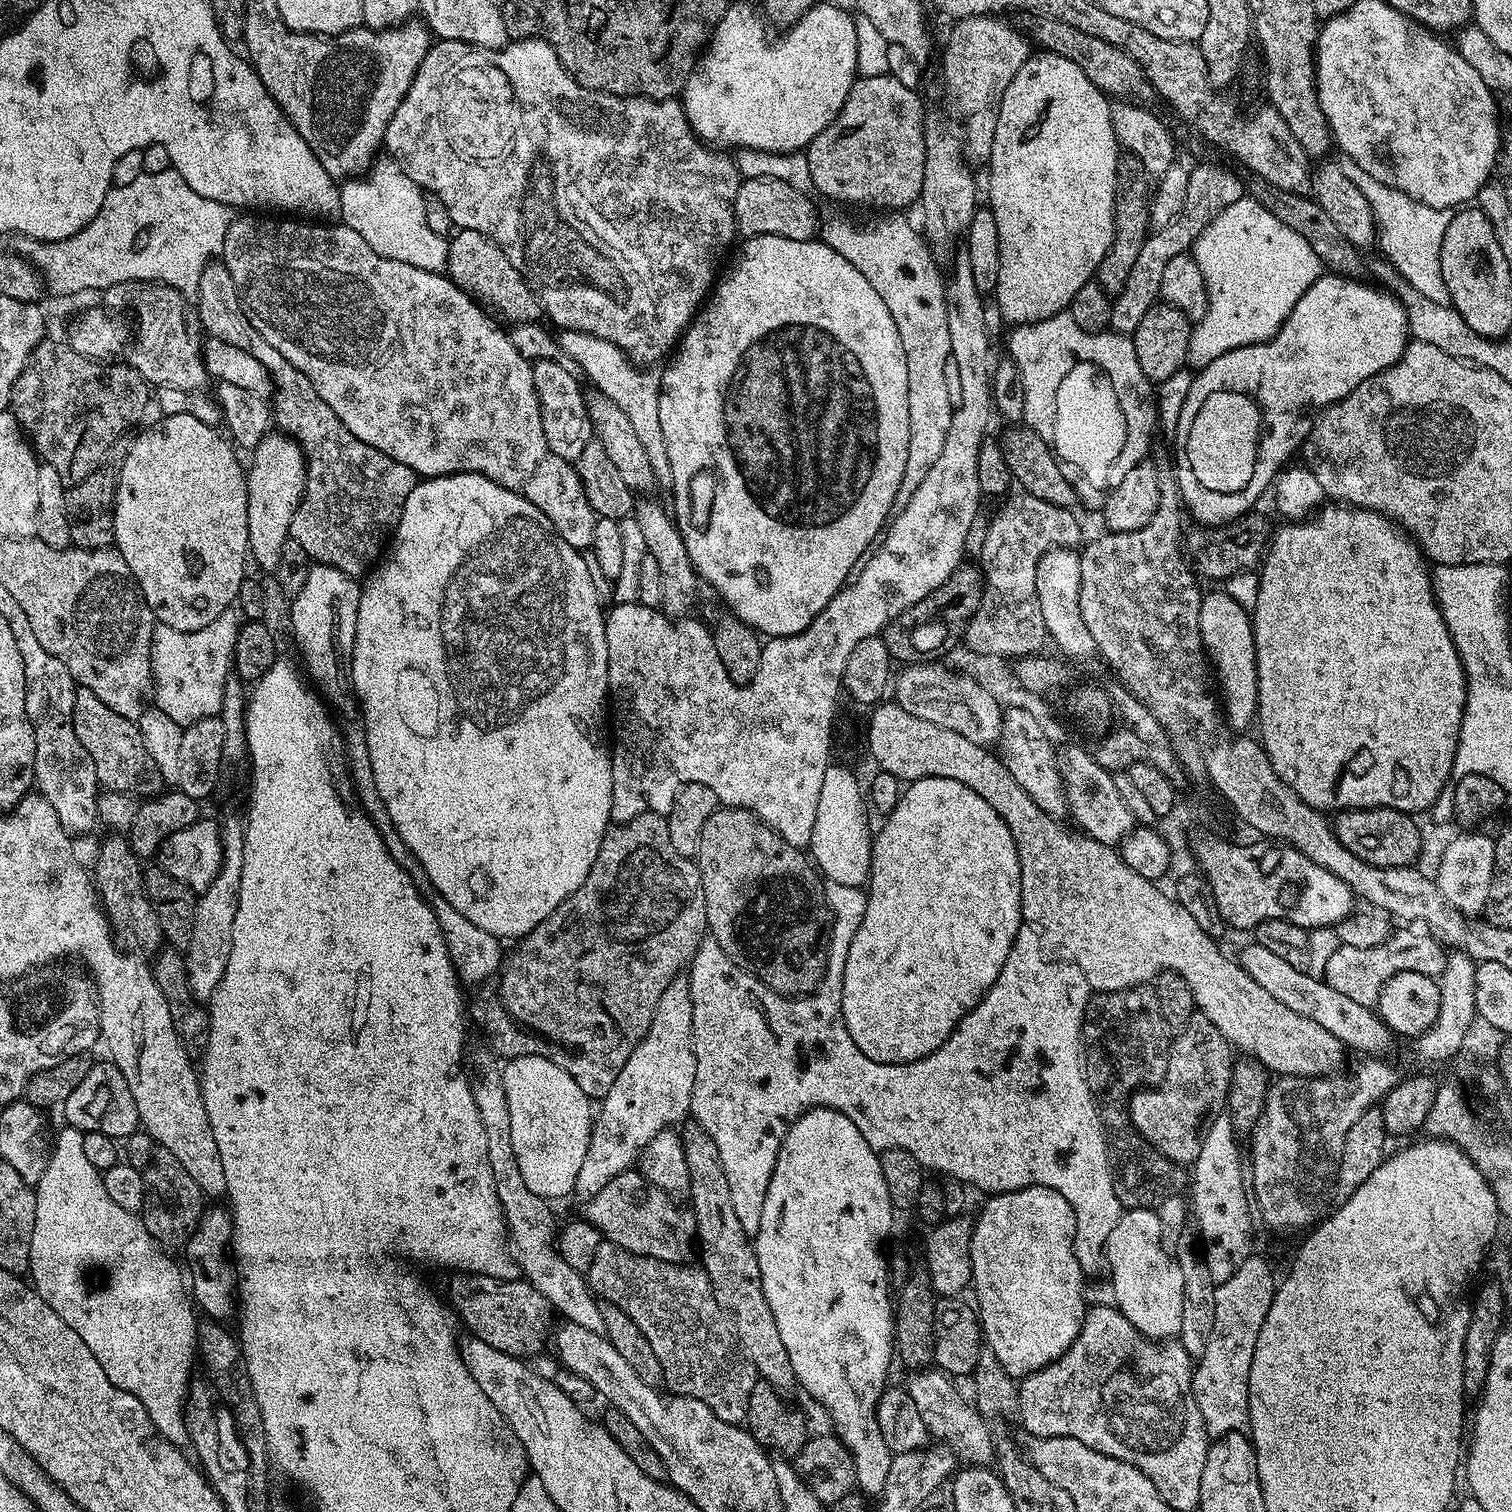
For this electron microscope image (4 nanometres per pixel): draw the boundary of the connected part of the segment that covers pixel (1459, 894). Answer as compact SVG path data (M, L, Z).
M1464 830L1454 838L1439 863L1435 877L1436 889L1454 910L1469 918L1476 918L1489 907L1492 882L1497 879L1496 842L1490 835L1483 836L1480 830Z

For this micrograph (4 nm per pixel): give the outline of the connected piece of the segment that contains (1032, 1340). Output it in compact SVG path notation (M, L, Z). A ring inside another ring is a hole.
M1030 1186L1017 1192L997 1192L987 1197L988 1201L984 1204L984 1213L975 1217L973 1226L973 1240L971 1242L972 1250L972 1280L971 1291L976 1291L976 1300L974 1307L978 1313L980 1327L982 1329L983 1339L986 1341L986 1347L998 1358L1002 1370L1010 1374L1013 1378L1023 1378L1042 1370L1050 1362L1054 1362L1078 1338L1080 1333L1080 1321L1084 1318L1086 1303L1084 1304L1084 1283L1086 1277L1078 1266L1076 1257L1076 1219L1074 1210L1058 1190L1050 1190L1046 1186Z

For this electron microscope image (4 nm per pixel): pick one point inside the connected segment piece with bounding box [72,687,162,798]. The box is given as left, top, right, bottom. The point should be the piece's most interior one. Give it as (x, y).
(120, 760)

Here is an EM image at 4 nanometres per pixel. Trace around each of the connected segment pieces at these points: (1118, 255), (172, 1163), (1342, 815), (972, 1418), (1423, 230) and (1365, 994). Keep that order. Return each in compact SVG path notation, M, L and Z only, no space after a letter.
M1131 154L1119 157L1116 165L1116 197L1114 198L1114 238L1110 242L1110 250L1106 250L1106 258L1102 258L1100 269L1096 271L1095 279L1105 292L1115 294L1126 286L1126 278L1149 238L1152 223L1150 222L1150 206L1152 205L1153 185L1150 177Z
M157 1147L155 1151L152 1161L146 1166L143 1165L142 1168L144 1174L142 1219L146 1230L150 1230L152 1237L161 1246L167 1246L169 1249L183 1249L187 1245L188 1239L194 1234L200 1217L206 1211L206 1197L201 1192L198 1182L194 1182L194 1178L190 1178L190 1174L186 1174L182 1162L178 1162L178 1158L174 1158L174 1154L170 1154L161 1147Z
M1349 808L1337 811L1335 816L1336 821L1330 824L1332 832L1362 862L1383 868L1410 868L1417 863L1422 846L1421 825L1409 813L1393 808Z
M916 1370L906 1382L906 1389L910 1398L918 1408L918 1417L925 1423L929 1437L933 1441L946 1444L956 1455L957 1461L968 1466L988 1466L993 1463L996 1455L996 1440L990 1429L989 1421L985 1420L971 1403L964 1401L964 1396L955 1388L953 1377L939 1370Z
M1345 159L1342 167L1346 178L1362 190L1366 202L1370 202L1376 216L1378 229L1378 248L1383 257L1390 261L1415 290L1438 304L1449 303L1446 282L1442 282L1442 238L1446 238L1446 226L1450 226L1454 215L1450 208L1431 208L1420 204L1414 198L1370 178L1362 166L1353 160Z
M1393 931L1384 943L1378 946L1363 948L1362 946L1346 946L1341 944L1330 962L1326 962L1322 978L1338 994L1346 994L1358 1006L1375 1009L1380 1003L1380 991L1389 978L1399 972L1413 972L1414 974L1426 974L1438 978L1444 969L1445 949L1439 940L1431 935L1419 936L1416 932Z

